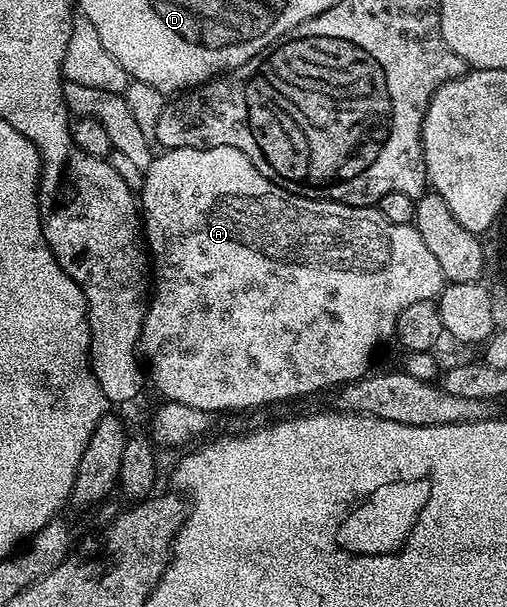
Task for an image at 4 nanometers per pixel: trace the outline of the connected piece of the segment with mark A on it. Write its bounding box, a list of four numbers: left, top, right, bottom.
[138,147,445,415]

